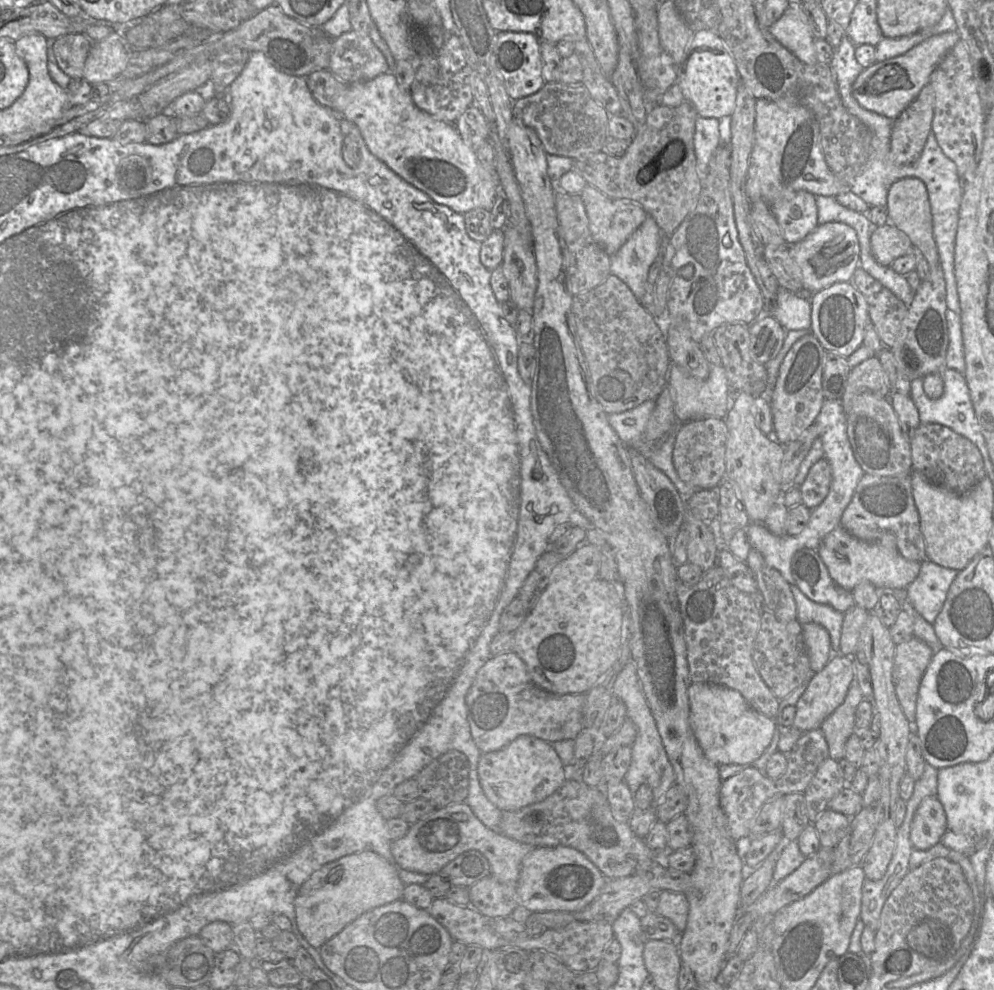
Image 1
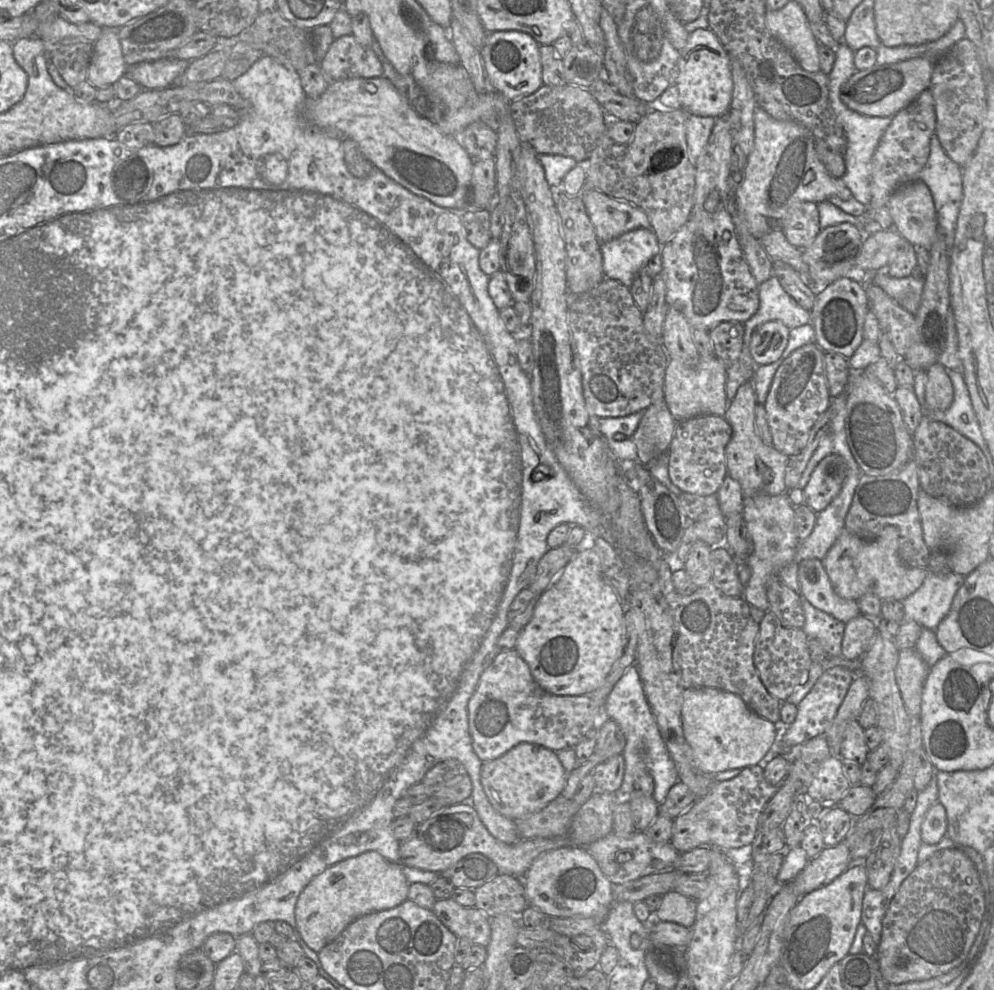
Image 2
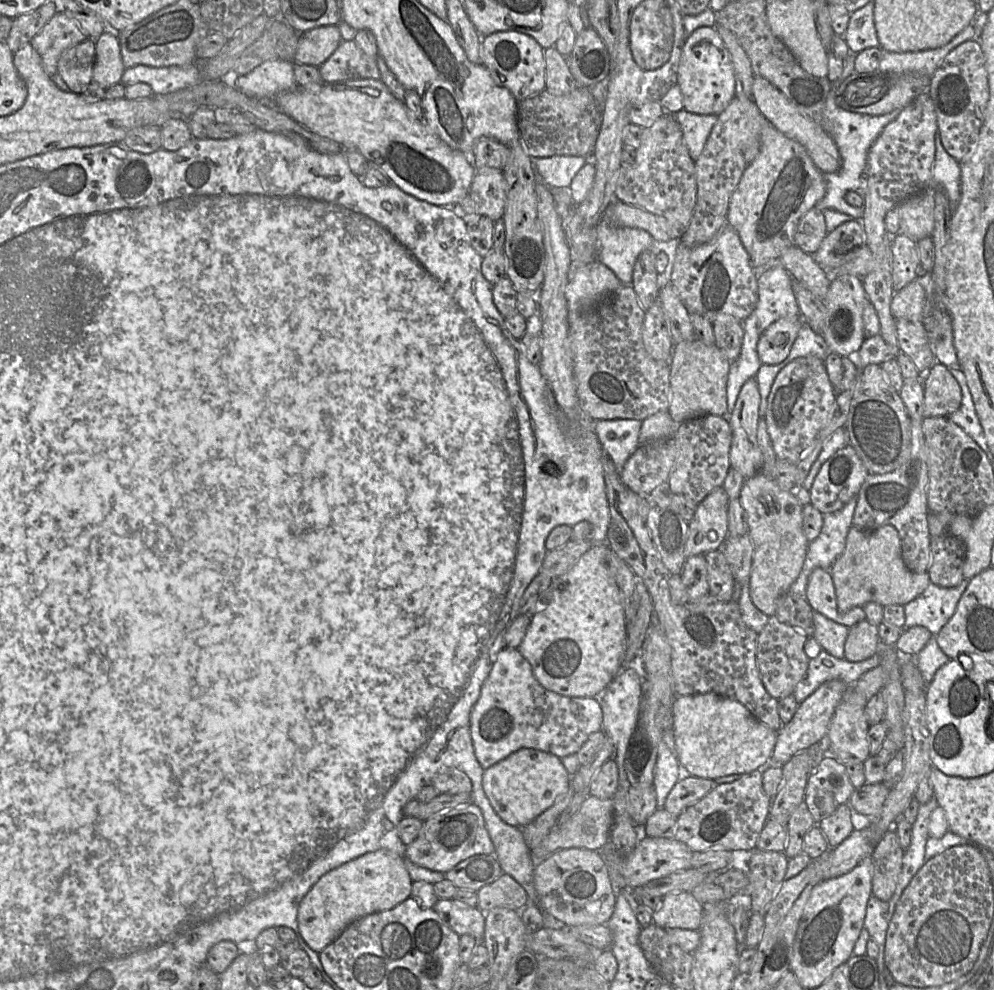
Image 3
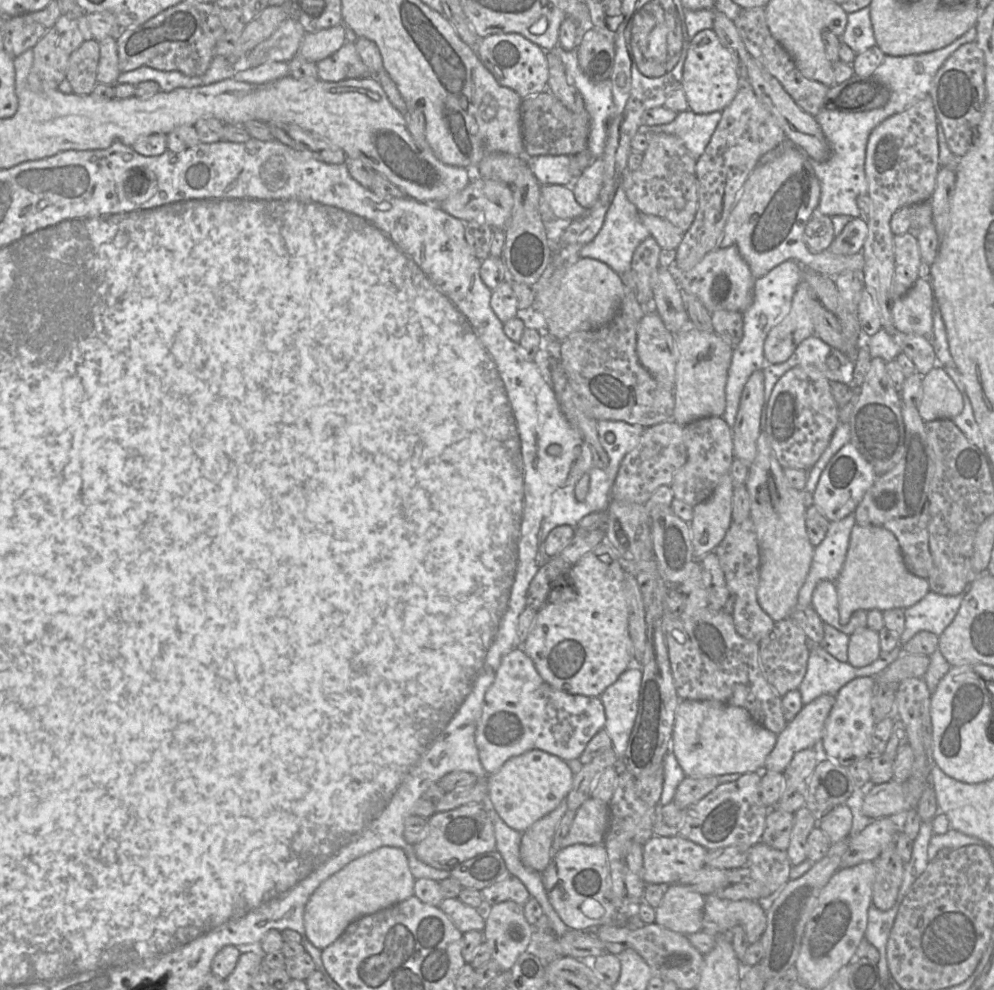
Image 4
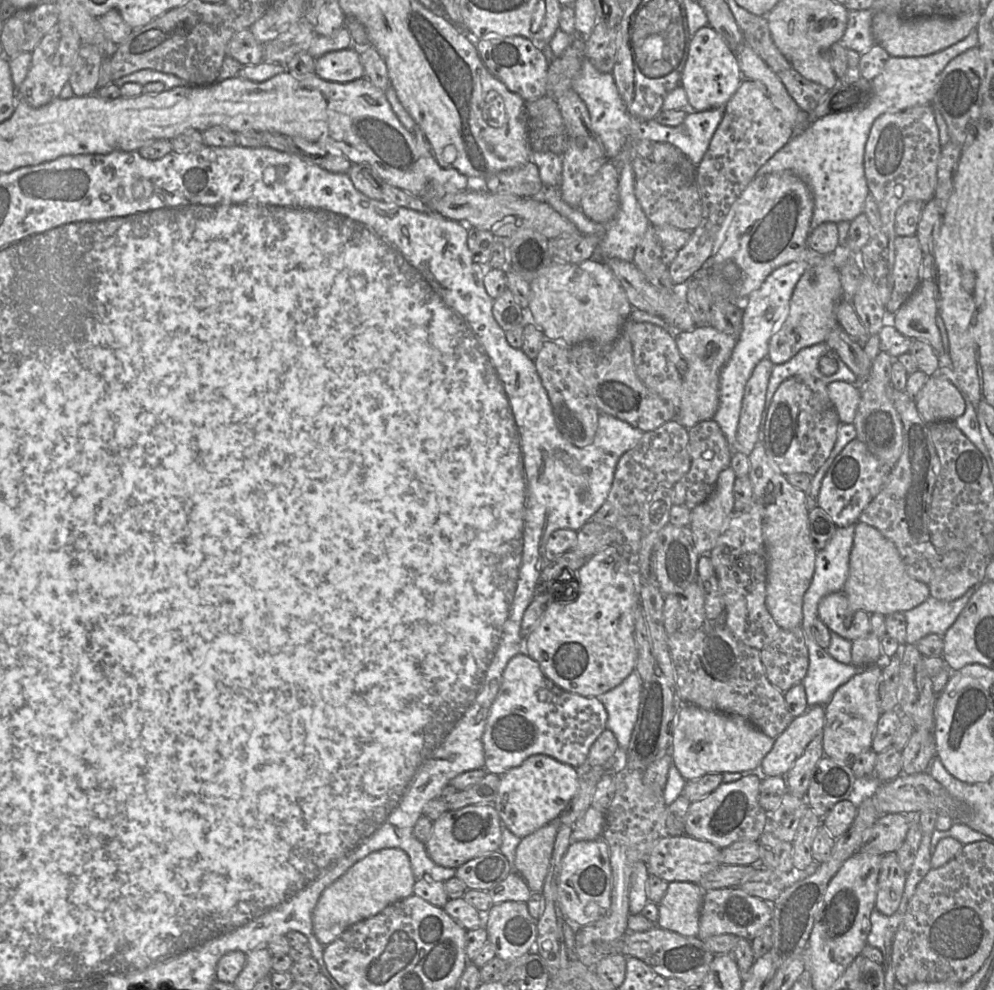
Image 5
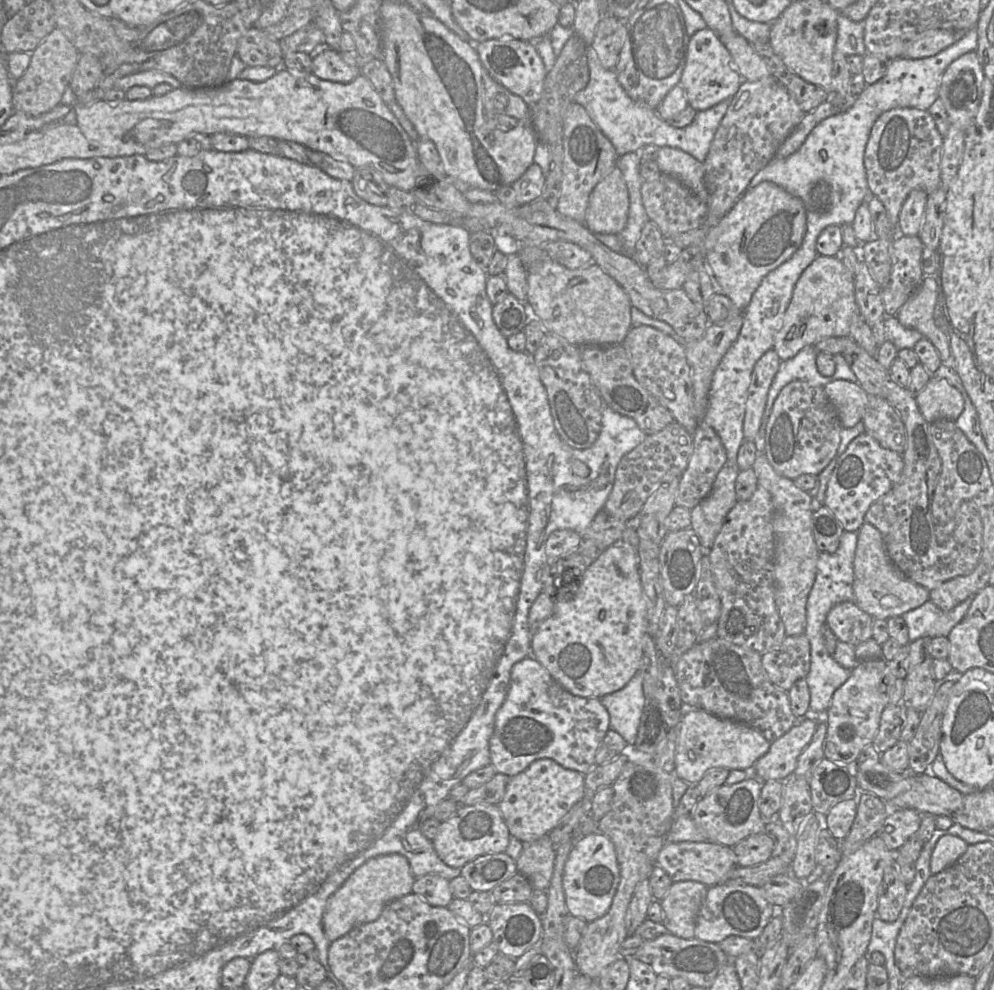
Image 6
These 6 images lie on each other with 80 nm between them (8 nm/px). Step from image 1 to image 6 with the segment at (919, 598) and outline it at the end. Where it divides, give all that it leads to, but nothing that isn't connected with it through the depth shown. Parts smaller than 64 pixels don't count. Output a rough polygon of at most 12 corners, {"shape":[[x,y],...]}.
{"shape":[[975,595],[950,611],[931,600],[902,615],[908,639],[947,637]]}

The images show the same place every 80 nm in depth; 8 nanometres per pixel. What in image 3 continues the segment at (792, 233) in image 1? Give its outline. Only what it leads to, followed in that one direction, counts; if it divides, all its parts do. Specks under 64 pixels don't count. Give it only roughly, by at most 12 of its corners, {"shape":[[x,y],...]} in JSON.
{"shape":[[823,209],[801,217],[794,244],[814,255],[827,233]]}

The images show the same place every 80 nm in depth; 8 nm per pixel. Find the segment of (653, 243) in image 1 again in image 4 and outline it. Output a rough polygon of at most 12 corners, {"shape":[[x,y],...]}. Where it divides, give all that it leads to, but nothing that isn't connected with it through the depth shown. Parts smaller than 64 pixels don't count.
{"shape":[[620,184],[578,257],[622,276],[649,235]]}

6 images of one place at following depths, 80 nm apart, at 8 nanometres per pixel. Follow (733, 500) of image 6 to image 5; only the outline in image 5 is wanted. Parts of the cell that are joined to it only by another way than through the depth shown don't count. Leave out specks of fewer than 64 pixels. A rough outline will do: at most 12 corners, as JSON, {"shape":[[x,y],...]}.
{"shape":[[731,466],[691,509],[698,555],[709,555],[734,512]]}

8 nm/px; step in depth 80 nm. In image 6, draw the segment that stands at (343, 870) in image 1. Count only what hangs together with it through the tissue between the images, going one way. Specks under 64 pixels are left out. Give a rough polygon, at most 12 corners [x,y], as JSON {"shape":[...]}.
{"shape":[[367,860],[329,898],[333,942],[413,893],[409,862]]}

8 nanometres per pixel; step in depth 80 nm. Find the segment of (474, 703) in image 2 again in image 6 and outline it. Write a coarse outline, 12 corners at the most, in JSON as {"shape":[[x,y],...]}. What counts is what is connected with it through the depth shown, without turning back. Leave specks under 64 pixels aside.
{"shape":[[533,656],[515,663],[490,758],[512,777],[550,758],[587,774],[610,729]]}

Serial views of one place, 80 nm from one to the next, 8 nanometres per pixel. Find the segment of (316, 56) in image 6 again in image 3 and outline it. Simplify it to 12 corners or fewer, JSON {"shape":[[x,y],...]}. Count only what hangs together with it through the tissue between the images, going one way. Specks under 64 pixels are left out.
{"shape":[[341,41],[318,69],[323,83],[380,79],[376,58]]}

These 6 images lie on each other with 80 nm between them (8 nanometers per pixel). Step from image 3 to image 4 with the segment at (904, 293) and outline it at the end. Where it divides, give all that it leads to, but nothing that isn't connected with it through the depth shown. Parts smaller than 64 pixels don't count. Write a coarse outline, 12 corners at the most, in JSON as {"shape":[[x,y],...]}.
{"shape":[[918,278],[894,301],[897,334],[930,337],[935,298]]}

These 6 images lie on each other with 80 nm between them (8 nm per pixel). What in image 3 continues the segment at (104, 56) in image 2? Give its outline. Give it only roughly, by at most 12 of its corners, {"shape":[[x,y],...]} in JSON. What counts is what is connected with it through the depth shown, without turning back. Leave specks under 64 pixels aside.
{"shape":[[117,30],[95,41],[92,81],[104,89],[121,81],[125,71]]}

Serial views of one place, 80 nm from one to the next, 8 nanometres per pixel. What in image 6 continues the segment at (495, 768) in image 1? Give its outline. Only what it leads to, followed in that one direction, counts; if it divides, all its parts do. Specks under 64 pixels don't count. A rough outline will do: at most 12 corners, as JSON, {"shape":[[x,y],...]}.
{"shape":[[534,760],[497,805],[524,844],[585,796],[584,774]]}

